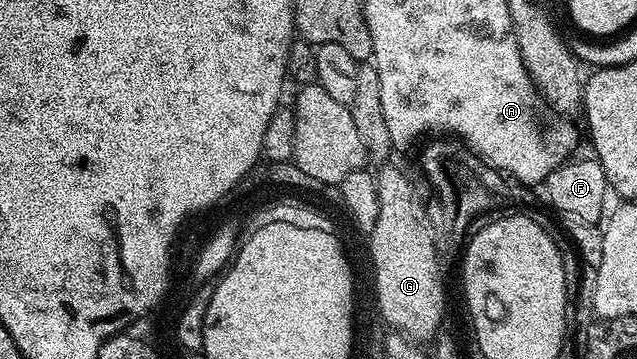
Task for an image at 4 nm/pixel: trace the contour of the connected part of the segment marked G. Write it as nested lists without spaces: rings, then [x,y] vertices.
[[[393,163],[378,169],[381,170],[376,170],[375,180],[379,219],[375,219],[375,227],[368,233],[377,261],[378,282],[374,285],[374,296],[378,313],[388,328],[401,332],[410,340],[425,343],[440,332],[447,283],[438,278],[437,265],[433,265],[433,249],[429,249],[430,227],[423,215],[421,218],[421,205],[408,175],[396,169]]]

